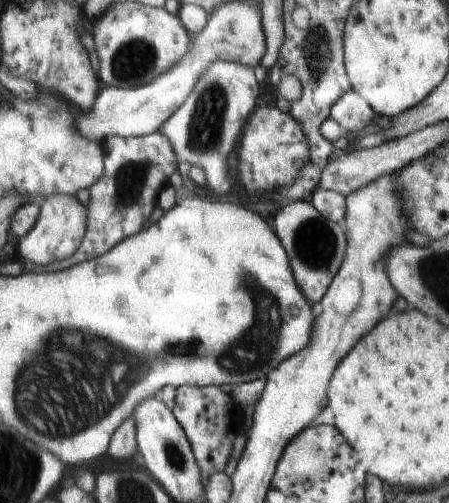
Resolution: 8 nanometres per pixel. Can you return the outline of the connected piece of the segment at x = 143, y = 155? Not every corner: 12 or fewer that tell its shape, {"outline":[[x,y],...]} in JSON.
{"outline":[[162,132],[108,136],[88,238],[64,271],[140,233],[176,168]]}

